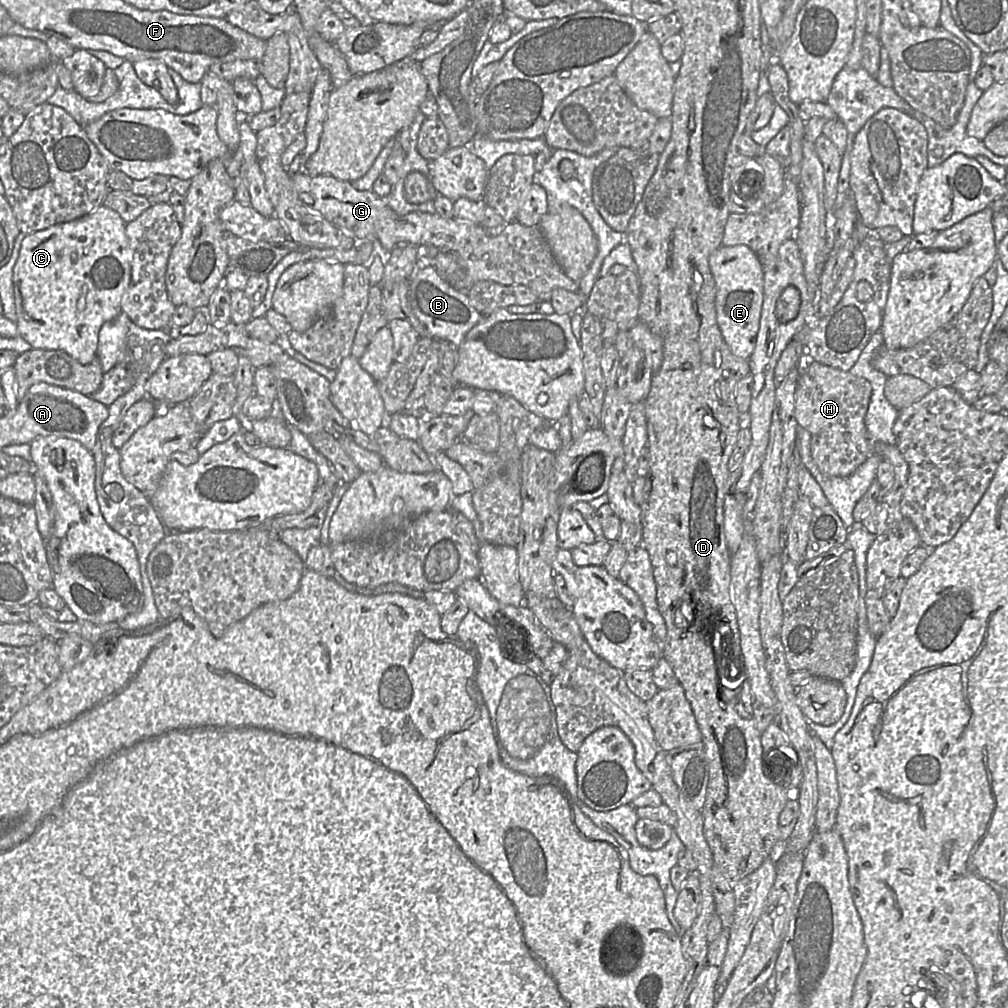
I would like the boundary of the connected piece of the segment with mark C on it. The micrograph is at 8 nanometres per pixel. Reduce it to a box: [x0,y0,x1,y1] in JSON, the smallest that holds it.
[13,205,132,365]

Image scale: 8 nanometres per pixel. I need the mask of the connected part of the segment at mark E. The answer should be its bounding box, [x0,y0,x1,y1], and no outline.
[709,245,764,359]

